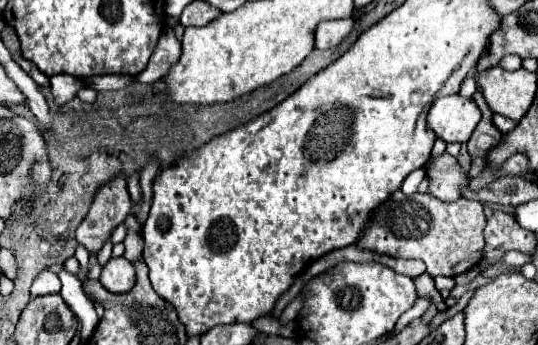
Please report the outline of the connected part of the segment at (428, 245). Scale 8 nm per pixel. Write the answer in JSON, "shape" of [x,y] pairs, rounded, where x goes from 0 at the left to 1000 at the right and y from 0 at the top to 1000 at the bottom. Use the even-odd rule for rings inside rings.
{"shape":[[[736,554],[714,583],[688,635],[677,681],[665,693],[669,722],[688,722],[706,739],[781,751],[792,762],[803,803],[844,803],[855,786],[877,780],[900,728],[900,652],[903,623],[892,583],[855,571],[844,588],[825,588],[799,559],[751,565]]]}

